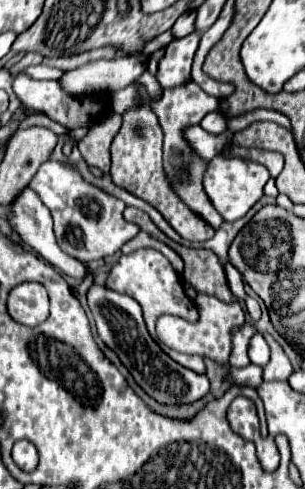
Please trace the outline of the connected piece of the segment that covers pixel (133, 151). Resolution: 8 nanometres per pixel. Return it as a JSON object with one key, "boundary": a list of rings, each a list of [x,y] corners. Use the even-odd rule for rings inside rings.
{"boundary":[[[136,84],[142,102],[141,106],[134,105],[122,114],[122,128],[118,130],[116,138],[112,141],[112,170],[110,176],[116,186],[128,190],[130,194],[146,200],[152,204],[164,220],[184,238],[190,242],[206,242],[214,236],[214,228],[204,222],[200,216],[196,216],[168,186],[162,170],[162,126],[158,124],[158,118],[154,110],[150,108],[150,94],[144,86]],[[138,124],[142,126],[142,136],[138,136]]]}

